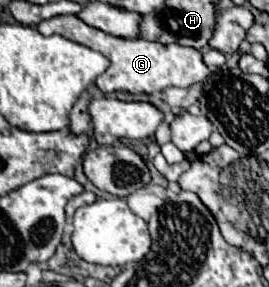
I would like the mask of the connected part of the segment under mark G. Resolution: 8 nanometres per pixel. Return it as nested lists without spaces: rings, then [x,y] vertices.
[[[55,16],[49,20],[43,20],[37,30],[43,36],[51,36],[51,34],[59,34],[67,40],[79,42],[91,50],[101,52],[111,66],[107,68],[107,72],[103,72],[101,76],[97,76],[95,84],[103,94],[111,94],[111,92],[129,92],[129,94],[153,94],[153,92],[161,92],[169,86],[177,86],[177,88],[189,88],[193,84],[201,84],[207,80],[207,76],[211,74],[207,64],[203,62],[203,54],[195,48],[185,48],[179,44],[159,44],[159,42],[147,42],[143,38],[119,38],[119,36],[111,36],[105,34],[93,26],[87,26],[83,20],[79,20],[77,16]]]

